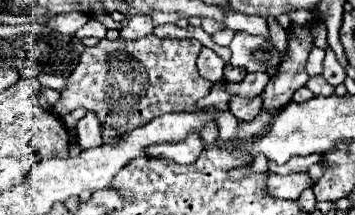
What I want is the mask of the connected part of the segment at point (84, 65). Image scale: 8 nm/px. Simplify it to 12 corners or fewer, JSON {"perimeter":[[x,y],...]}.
{"perimeter":[[104,38],[54,108],[118,136],[202,112],[192,38]]}

